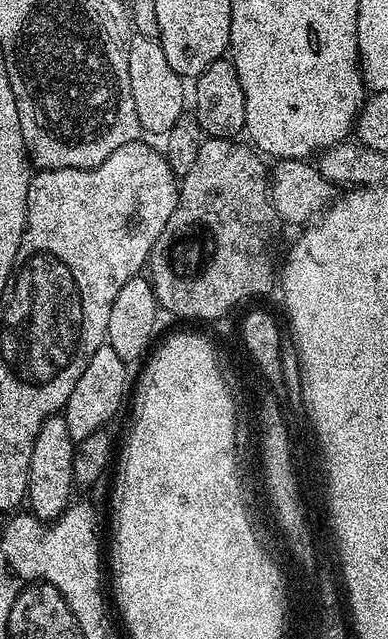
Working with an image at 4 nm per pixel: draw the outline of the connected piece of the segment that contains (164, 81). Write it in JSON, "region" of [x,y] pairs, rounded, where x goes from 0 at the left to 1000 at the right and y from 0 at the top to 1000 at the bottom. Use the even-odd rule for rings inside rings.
{"region":[[[353,52],[332,64],[330,111],[340,155],[351,160],[351,180],[369,207],[402,208],[410,214],[428,211],[479,171],[472,122],[436,103],[418,70],[399,59]]]}

